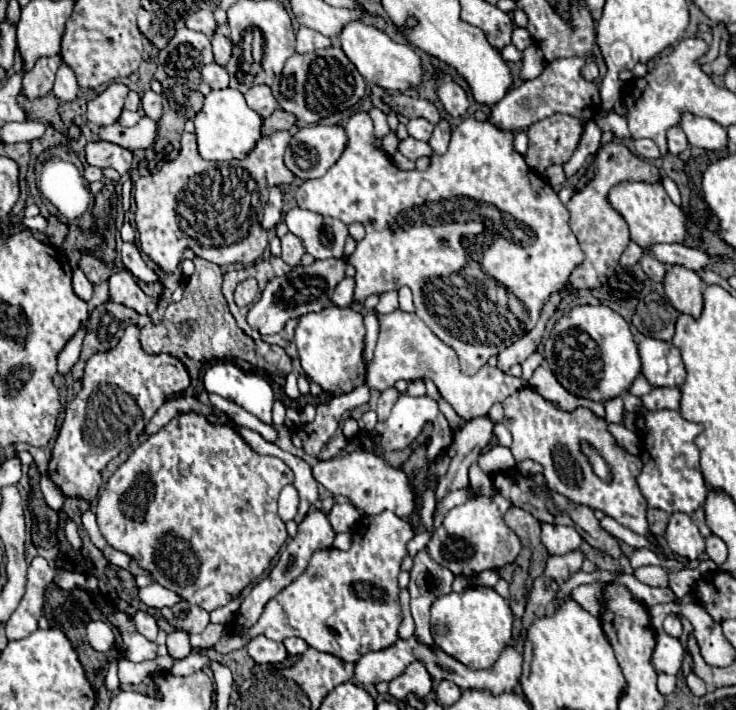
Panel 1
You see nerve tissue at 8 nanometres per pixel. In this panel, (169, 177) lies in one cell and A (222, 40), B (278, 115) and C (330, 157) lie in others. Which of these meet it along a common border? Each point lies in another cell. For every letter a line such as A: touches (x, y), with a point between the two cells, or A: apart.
A: apart
B: touches (275, 131)
C: touches (285, 164)

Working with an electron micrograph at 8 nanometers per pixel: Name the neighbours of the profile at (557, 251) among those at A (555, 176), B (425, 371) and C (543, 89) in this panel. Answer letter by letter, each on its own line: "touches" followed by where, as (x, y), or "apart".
A: touches (546, 181)
B: touches (449, 347)
C: touches (499, 126)

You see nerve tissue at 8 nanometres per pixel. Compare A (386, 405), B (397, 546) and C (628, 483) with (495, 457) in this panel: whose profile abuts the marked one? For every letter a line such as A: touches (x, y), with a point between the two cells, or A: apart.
A: apart
B: apart
C: touches (513, 455)

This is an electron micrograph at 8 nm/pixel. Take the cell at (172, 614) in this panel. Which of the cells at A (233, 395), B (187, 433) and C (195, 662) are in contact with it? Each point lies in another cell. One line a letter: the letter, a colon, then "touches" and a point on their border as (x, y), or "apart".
A: apart
B: touches (196, 604)
C: apart

